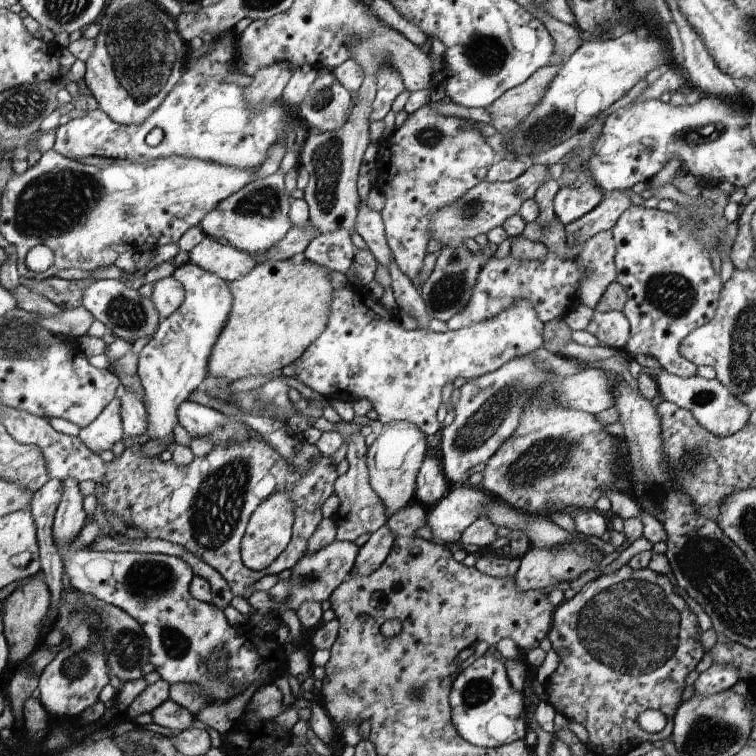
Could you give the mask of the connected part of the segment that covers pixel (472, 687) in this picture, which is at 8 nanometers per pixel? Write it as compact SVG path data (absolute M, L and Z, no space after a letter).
M489 653L476 659L454 679L449 694L452 721L458 734L477 747L498 748L522 740L526 736L526 716L522 696L516 692L502 660Z

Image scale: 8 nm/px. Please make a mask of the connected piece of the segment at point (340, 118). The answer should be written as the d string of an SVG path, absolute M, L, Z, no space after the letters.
M332 71L316 77L298 106L298 116L304 123L322 131L337 131L349 122L353 114L350 90Z

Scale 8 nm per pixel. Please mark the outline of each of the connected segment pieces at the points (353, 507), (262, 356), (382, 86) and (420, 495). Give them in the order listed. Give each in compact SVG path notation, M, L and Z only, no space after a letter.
M341 420L337 424L348 443L349 469L346 474L337 479L335 494L340 498L340 505L331 519L335 522L336 541L354 541L362 534L376 532L378 528L387 524L389 517L388 512L386 512L386 504L378 498L378 494L370 486L370 474L368 474L366 464L368 446L366 446L365 437L358 430L352 430L352 422Z
M293 258L284 260L266 260L254 267L249 275L230 282L233 292L233 310L229 322L214 347L213 356L209 363L209 376L226 378L230 383L249 376L266 376L284 366L293 364L294 360L312 346L329 326L330 315L333 314L334 288L331 285L330 268L322 264L314 264L305 259L296 264Z
M390 66L380 68L377 76L377 94L372 103L370 123L383 120L384 116L390 112L392 102L404 89L405 82L394 68L390 68Z
M426 457L424 466L417 476L416 499L427 507L433 507L449 493L450 489L450 482L444 476L438 461Z

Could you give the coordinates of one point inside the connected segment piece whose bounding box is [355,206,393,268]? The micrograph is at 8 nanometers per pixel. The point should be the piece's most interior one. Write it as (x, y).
(369, 224)

